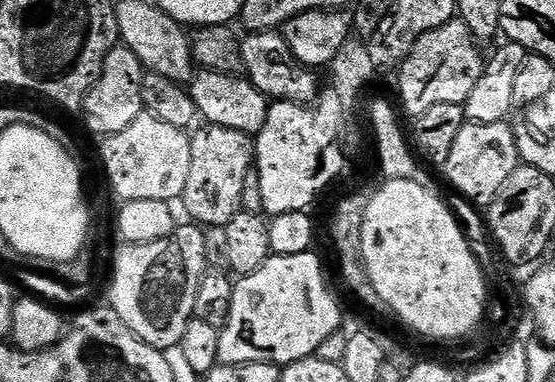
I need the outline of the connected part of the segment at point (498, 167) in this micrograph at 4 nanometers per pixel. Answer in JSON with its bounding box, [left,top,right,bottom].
[443,122,522,206]

